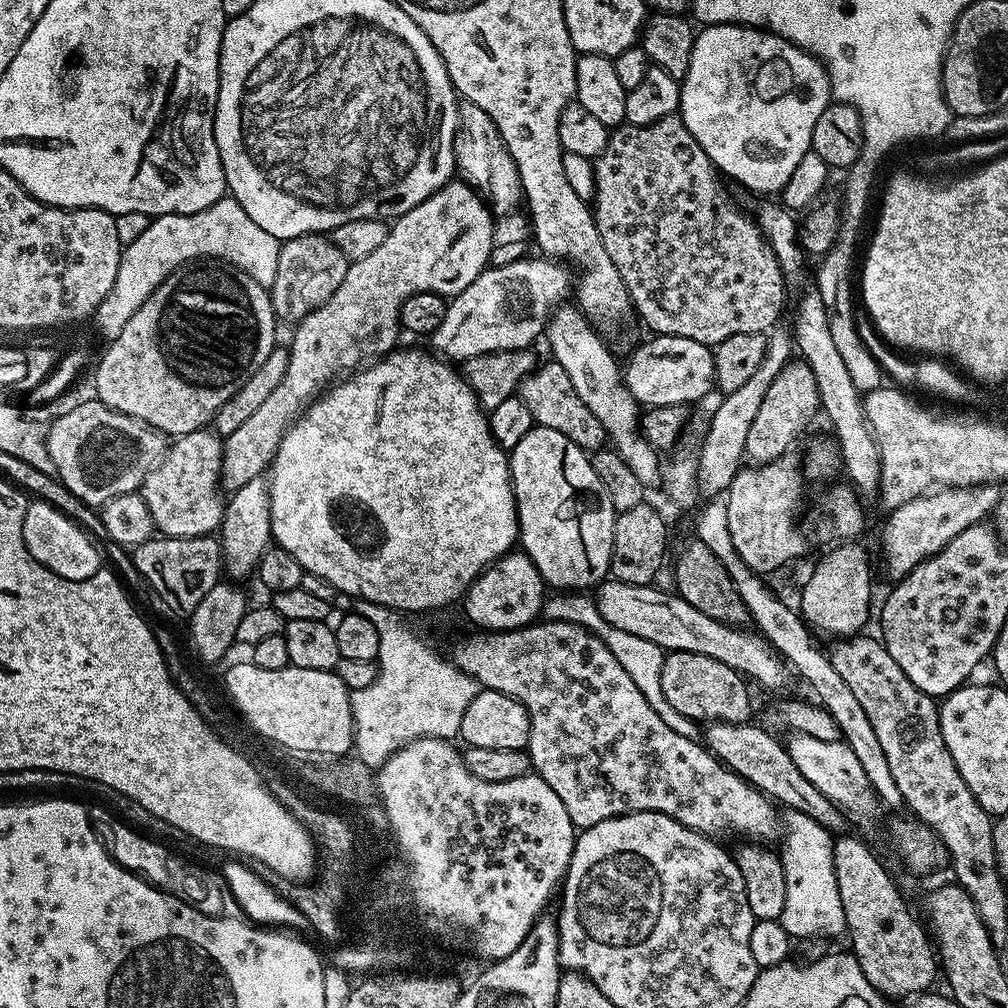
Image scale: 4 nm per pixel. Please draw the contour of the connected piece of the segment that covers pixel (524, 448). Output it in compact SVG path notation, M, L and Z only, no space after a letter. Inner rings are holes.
M533 426L522 442L510 449L508 472L512 476L512 493L516 499L518 544L530 562L534 562L545 585L549 589L556 588L552 590L595 589L612 567L614 522L618 513L611 506L600 508L602 489L589 453L556 429Z

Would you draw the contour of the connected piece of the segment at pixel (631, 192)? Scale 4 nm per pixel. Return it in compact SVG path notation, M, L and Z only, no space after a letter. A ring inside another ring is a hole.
M679 115L667 116L646 126L634 126L625 122L613 127L608 134L607 146L599 156L595 157L593 172L596 183L594 215L598 234L602 234L602 246L606 246L606 254L610 254L610 262L614 262L614 266L618 266L618 274L622 274L622 282L626 282L626 290L632 300L635 315L640 315L640 320L649 328L649 333L657 336L694 338L694 342L715 346L726 338L730 338L730 334L754 334L755 332L767 333L769 331L768 327L779 318L780 310L784 306L786 277L780 271L778 262L772 253L772 247L760 233L755 219L749 213L747 216L742 209L735 208L731 198L724 196L718 169L712 165L712 160L706 154L706 150L702 150L702 146L698 146L694 134L690 134L690 130L686 130Z

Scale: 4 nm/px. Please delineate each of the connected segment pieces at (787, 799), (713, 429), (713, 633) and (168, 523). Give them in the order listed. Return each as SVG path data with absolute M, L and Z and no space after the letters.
M712 722L703 729L702 744L721 764L726 765L734 774L738 774L747 784L752 784L759 792L763 792L769 800L785 809L801 812L823 828L837 830L846 824L845 813L836 804L822 795L802 774L798 774L798 766L790 758L787 747L767 727L759 728L755 722L747 724L721 724Z
M787 331L768 336L766 354L754 370L753 376L746 381L739 390L727 393L724 401L712 412L712 421L708 424L708 434L704 438L704 445L700 448L700 456L695 457L696 483L695 491L701 492L704 498L716 498L719 494L727 493L728 483L735 478L736 473L742 467L745 459L744 447L746 446L746 434L750 434L750 422L754 422L754 414L758 414L762 406L762 398L766 396L766 390L770 388L770 382L778 376L794 356L794 344Z
M605 579L594 592L596 608L602 614L602 618L606 618L606 622L610 626L614 626L618 630L626 630L626 634L646 638L668 652L706 654L718 662L730 666L734 671L739 672L741 676L751 681L753 685L755 685L754 683L761 684L764 688L780 688L783 686L784 668L786 672L785 661L780 653L762 636L753 634L751 631L749 631L750 633L744 632L748 630L740 626L729 626L714 618L706 618L706 614L702 614L702 610L694 610L694 606L690 606L690 602L686 602L675 591L663 592L662 589L656 587L652 584L634 586L621 580Z
M215 431L191 432L171 441L164 460L146 474L138 489L159 535L211 536L219 529L226 503L222 495L223 462L224 445Z

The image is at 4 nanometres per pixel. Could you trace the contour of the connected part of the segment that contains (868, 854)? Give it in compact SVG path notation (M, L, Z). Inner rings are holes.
M856 836L839 837L832 853L846 936L852 939L850 952L862 966L866 982L885 998L911 998L931 989L932 979L938 976L938 953L925 925L916 921L883 862Z

